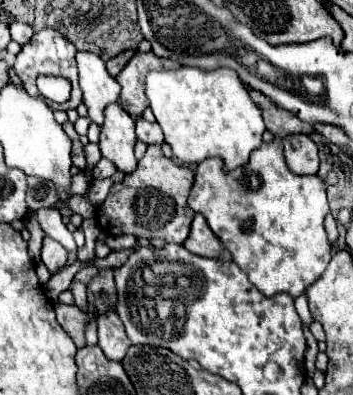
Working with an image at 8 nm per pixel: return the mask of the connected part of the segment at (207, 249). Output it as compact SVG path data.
M196 213L192 221L192 231L184 241L184 247L196 255L210 257L210 259L222 259L224 255L228 255L226 247L222 245L222 241L218 241L214 231L210 231L206 219L200 213Z

